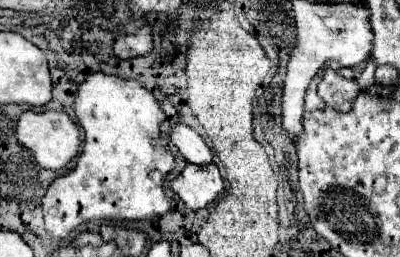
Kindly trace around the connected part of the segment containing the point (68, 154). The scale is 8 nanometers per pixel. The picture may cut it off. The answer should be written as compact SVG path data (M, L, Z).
M44 110L44 112L22 112L16 124L16 138L18 144L28 148L34 156L34 160L48 170L60 170L64 168L80 148L80 134L76 124L70 120L68 114L64 112L54 112L54 110Z

